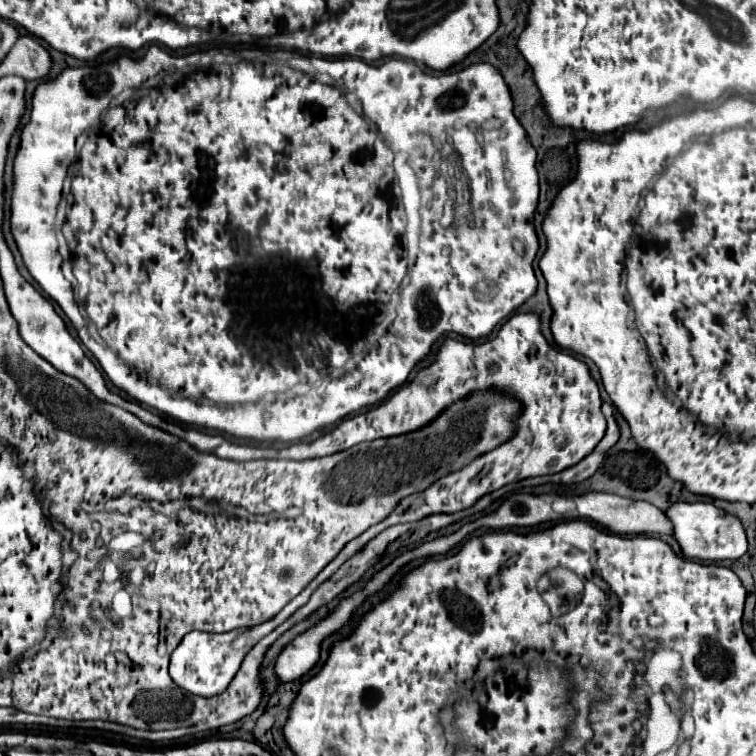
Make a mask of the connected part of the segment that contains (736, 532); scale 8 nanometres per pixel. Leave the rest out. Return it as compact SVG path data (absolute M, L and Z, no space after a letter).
M675 503L665 513L673 527L675 539L679 541L683 553L689 559L699 561L725 561L725 559L739 559L747 553L747 539L741 521L735 515L717 509L711 503Z

